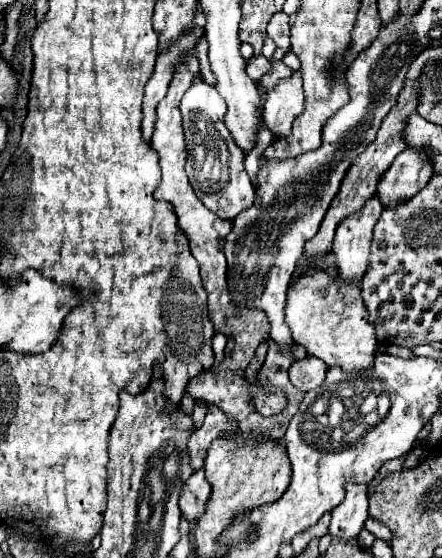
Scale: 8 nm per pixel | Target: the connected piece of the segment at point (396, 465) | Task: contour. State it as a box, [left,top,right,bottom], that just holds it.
[368,455,406,497]

